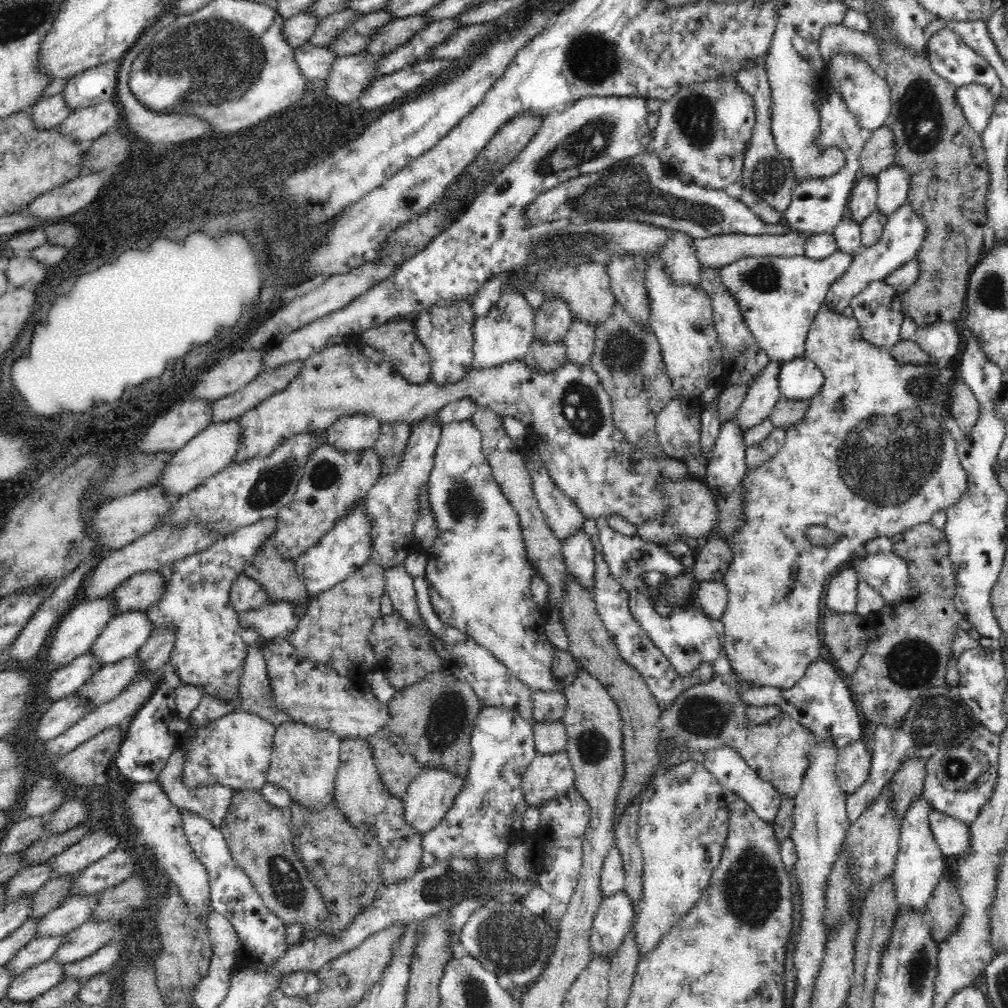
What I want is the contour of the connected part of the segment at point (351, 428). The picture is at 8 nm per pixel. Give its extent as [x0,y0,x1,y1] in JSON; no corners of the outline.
[326,414,382,452]

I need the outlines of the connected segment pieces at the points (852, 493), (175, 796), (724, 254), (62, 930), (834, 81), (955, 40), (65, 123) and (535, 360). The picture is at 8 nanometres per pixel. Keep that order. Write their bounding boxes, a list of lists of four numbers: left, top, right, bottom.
[[719,302,968,689],[157,744,235,830],[693,231,806,269],[37,894,98,938],[829,53,892,129],[926,27,1003,97],[57,100,120,141],[524,336,568,373]]

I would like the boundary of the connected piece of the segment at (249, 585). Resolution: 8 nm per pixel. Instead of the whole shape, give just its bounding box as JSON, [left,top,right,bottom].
[230,574,269,612]

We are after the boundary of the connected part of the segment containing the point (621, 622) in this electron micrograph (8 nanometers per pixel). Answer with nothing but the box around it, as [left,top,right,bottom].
[583,519,685,708]

